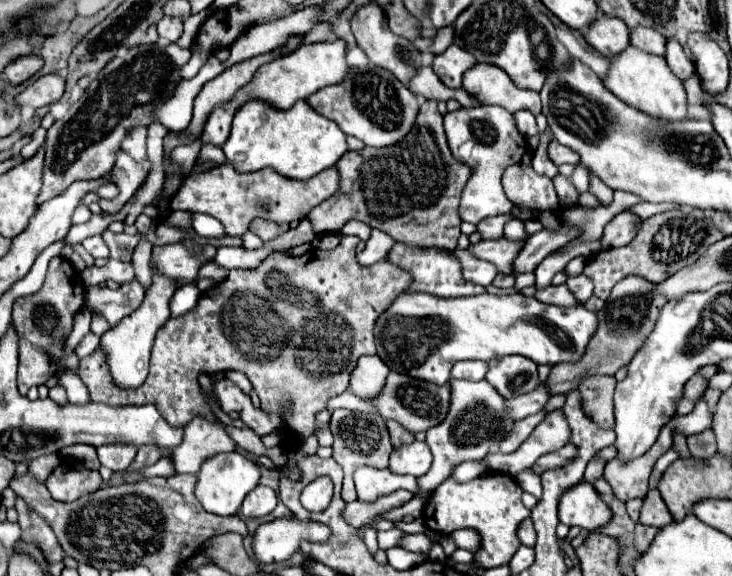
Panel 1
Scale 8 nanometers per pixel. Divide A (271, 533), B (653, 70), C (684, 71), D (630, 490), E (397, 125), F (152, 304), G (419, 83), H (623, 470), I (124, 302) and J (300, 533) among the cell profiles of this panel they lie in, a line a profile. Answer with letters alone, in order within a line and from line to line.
A J
B
C
D H
E
F
G
I

